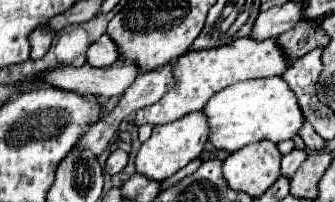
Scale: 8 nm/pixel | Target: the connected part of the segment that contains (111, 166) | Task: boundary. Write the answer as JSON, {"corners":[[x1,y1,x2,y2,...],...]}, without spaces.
{"corners":[[126,154,110,156,110,158,106,160,106,164,104,164,104,172,110,174,110,176,114,176,114,174,118,174,124,166,126,166]]}

